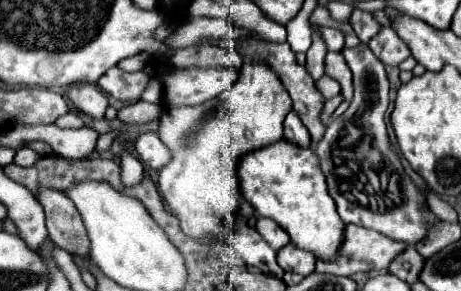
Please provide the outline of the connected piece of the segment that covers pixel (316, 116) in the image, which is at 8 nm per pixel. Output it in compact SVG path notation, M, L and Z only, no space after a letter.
M248 40L244 46L240 46L240 50L244 52L244 56L262 56L270 62L270 66L276 70L276 74L280 76L284 88L288 90L290 98L292 98L292 108L298 112L298 116L302 118L304 126L308 128L310 136L312 136L312 142L320 142L320 138L324 136L324 130L326 126L322 124L322 108L324 108L324 96L320 94L320 90L316 88L316 82L312 80L312 76L308 74L306 66L298 64L296 60L296 54L292 52L290 44L274 44L274 42L258 42L258 40Z

